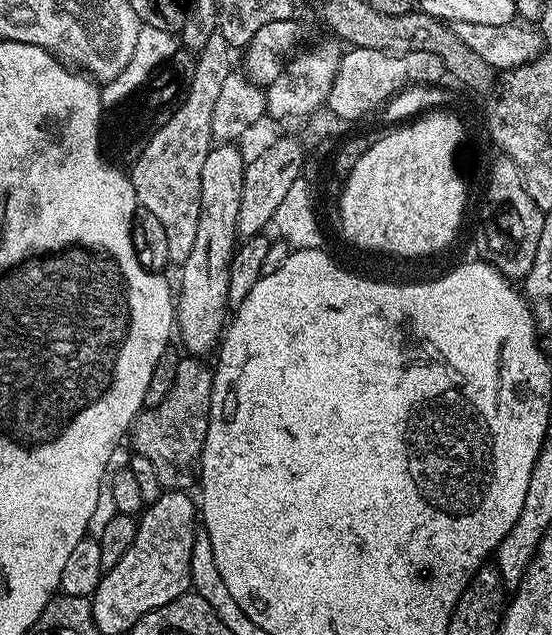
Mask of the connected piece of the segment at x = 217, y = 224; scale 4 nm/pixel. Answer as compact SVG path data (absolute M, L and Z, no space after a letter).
M217 143L210 147L207 161L203 161L199 229L195 229L191 257L180 264L181 291L179 287L175 295L175 327L182 345L189 350L186 352L193 357L205 357L209 350L212 352L227 326L229 263L239 246L239 197L243 193L246 162L246 156L241 156L240 149L233 143Z

